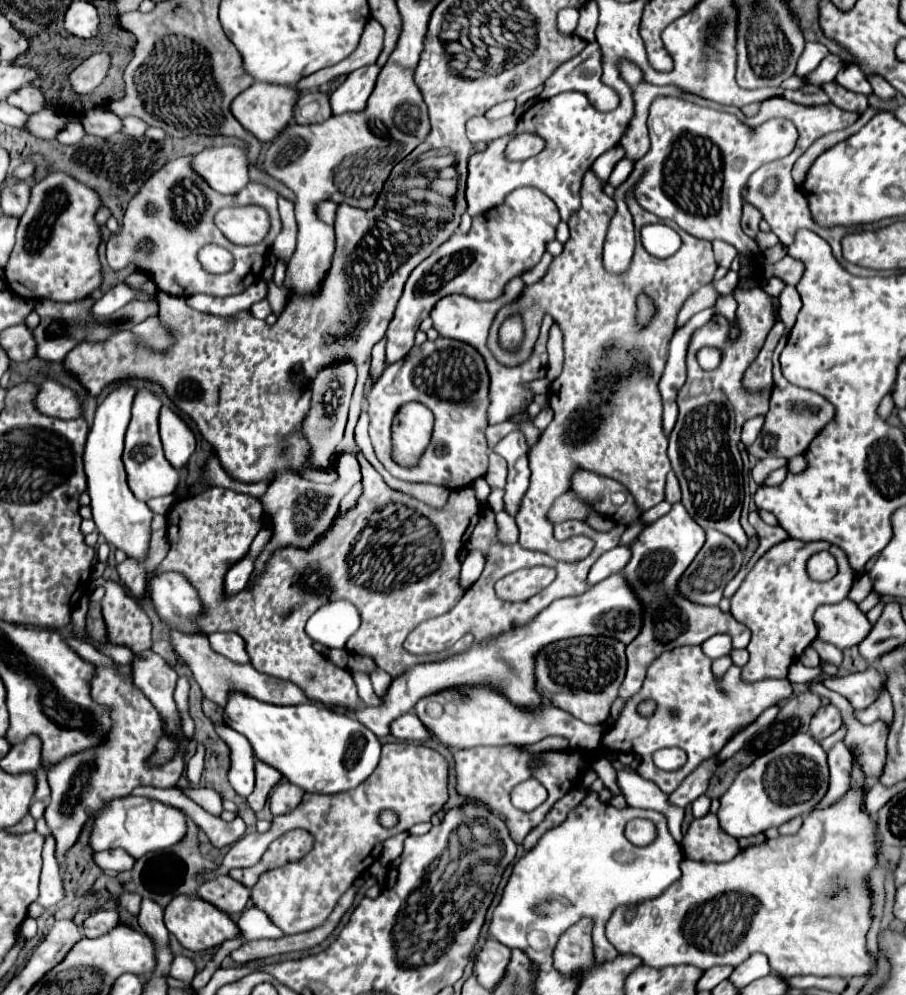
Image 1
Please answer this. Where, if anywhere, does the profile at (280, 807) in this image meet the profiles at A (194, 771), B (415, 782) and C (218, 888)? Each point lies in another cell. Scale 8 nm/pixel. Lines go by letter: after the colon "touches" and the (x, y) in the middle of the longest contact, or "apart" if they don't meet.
A: apart
B: touches (292, 809)
C: apart

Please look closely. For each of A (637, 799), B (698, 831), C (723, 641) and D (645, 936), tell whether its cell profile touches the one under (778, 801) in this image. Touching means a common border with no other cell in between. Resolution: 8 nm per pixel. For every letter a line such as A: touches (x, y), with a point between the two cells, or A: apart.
A: apart
B: touches (724, 829)
C: apart
D: touches (809, 812)

